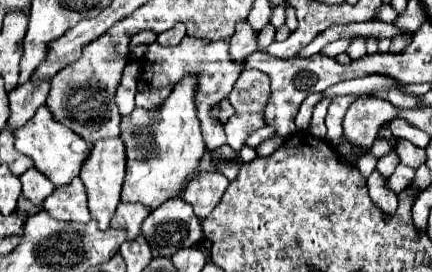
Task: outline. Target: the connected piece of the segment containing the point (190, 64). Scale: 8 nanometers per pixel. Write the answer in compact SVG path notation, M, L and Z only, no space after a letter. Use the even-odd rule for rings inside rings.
M184 37L182 43L176 47L160 47L158 43L152 43L142 61L142 73L140 73L140 81L138 81L138 93L136 93L136 107L156 109L156 107L160 107L160 103L164 103L164 99L170 95L170 91L174 89L174 85L180 79L184 79L186 75L198 77L198 91L196 91L194 103L196 103L200 125L202 125L202 137L204 137L206 149L214 151L226 143L226 135L224 135L222 123L214 119L212 107L216 107L222 99L228 97L236 79L240 77L240 71L242 71L242 67L236 65L236 61L232 59L230 47L226 41L206 43L202 39Z

